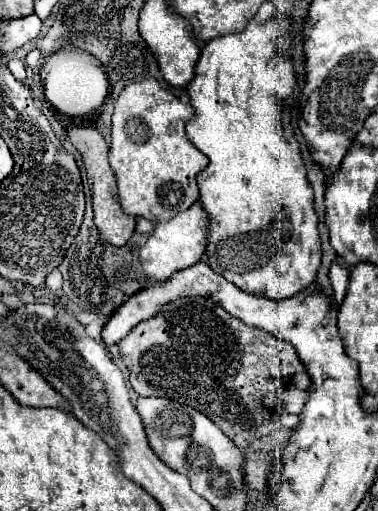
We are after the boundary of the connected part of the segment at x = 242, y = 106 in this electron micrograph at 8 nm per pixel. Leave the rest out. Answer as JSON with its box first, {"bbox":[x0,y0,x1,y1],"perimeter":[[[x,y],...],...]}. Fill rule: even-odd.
{"bbox":[186,18,322,300],"perimeter":[[[280,18],[280,20],[266,20],[262,24],[250,22],[246,26],[246,30],[238,32],[238,34],[226,34],[220,38],[210,40],[204,48],[202,54],[198,58],[196,64],[196,74],[192,78],[192,82],[188,84],[188,94],[190,94],[190,104],[194,106],[194,118],[188,122],[186,126],[186,134],[188,138],[194,142],[196,148],[200,148],[202,154],[206,154],[210,158],[210,164],[198,174],[198,188],[200,188],[200,202],[204,206],[204,210],[210,216],[210,228],[208,228],[208,248],[206,248],[206,256],[208,256],[208,264],[214,272],[222,274],[228,282],[232,282],[234,286],[238,286],[240,290],[248,292],[248,294],[256,294],[256,296],[264,296],[264,298],[272,298],[272,300],[284,300],[284,298],[292,298],[298,292],[306,290],[314,280],[316,280],[316,272],[320,268],[320,258],[322,258],[322,248],[320,248],[320,236],[318,236],[318,216],[314,212],[312,206],[312,188],[306,180],[306,166],[302,162],[300,156],[300,146],[294,138],[294,130],[290,126],[290,116],[288,112],[282,110],[280,106],[280,94],[290,96],[294,86],[296,86],[296,74],[294,68],[288,62],[284,62],[278,56],[278,48],[290,48],[292,38],[290,38],[290,20],[288,18]]]}

